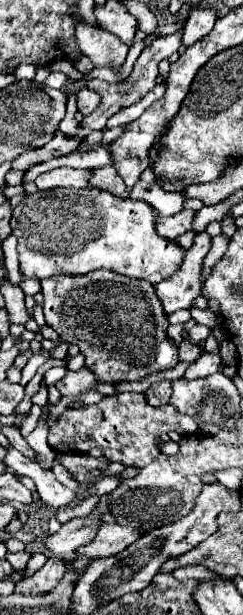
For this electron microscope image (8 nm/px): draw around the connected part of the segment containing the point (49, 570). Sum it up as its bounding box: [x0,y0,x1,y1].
[16,557,66,595]

